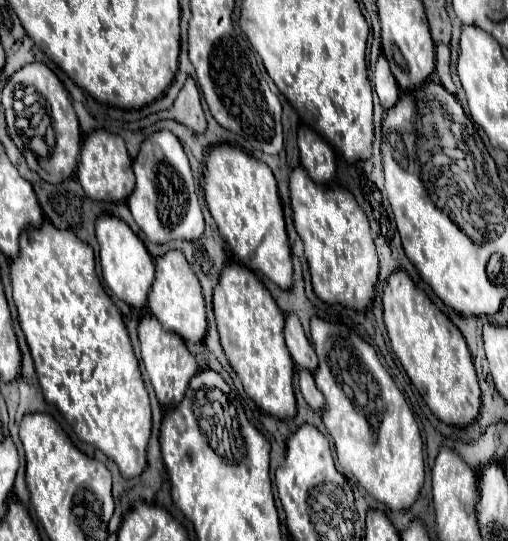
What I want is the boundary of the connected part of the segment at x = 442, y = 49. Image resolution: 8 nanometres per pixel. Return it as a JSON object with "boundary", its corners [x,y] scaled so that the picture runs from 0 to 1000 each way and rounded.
{"boundary":[[[860,81],[860,140],[864,152],[872,155],[872,163],[888,174],[900,170],[892,144],[888,144],[888,115],[884,115],[884,85],[876,81]]]}

